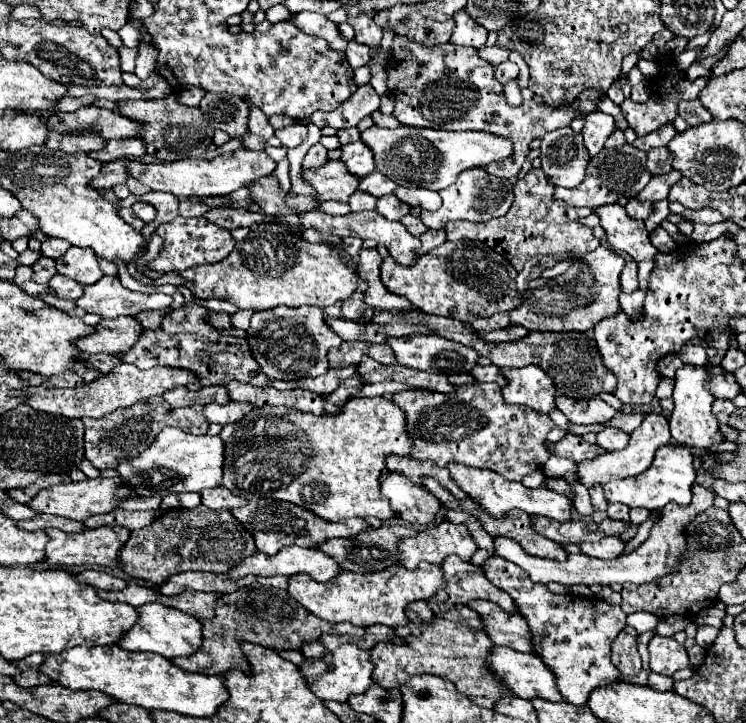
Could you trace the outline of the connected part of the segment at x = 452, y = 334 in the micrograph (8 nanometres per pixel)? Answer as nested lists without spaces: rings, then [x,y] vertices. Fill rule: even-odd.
[[[424,316],[424,324],[442,338],[478,350],[480,356],[490,358],[496,366],[502,368],[522,368],[528,364],[540,366],[554,380],[554,386],[562,396],[582,400],[582,398],[596,398],[600,396],[600,392],[614,394],[616,390],[616,376],[610,370],[604,370],[604,362],[600,358],[600,352],[596,350],[596,342],[592,342],[592,338],[588,338],[586,332],[530,332],[526,338],[516,342],[490,344],[484,342],[482,338],[476,338],[472,330],[466,330],[462,322],[452,318]]]

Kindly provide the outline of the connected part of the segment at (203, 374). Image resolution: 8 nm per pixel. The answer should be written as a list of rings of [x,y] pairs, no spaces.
[[[154,328],[154,330],[144,330],[144,334],[140,336],[140,340],[136,342],[136,346],[132,346],[132,350],[122,354],[122,360],[128,364],[134,364],[138,368],[154,368],[154,366],[176,366],[176,368],[186,368],[192,370],[200,376],[200,384],[202,386],[218,386],[230,380],[238,380],[238,382],[246,382],[252,386],[268,386],[268,382],[272,382],[262,370],[260,366],[256,366],[250,346],[246,340],[234,338],[234,336],[222,336],[220,342],[212,344],[212,346],[204,346],[202,348],[202,340],[200,336],[194,334],[166,334],[162,328]]]

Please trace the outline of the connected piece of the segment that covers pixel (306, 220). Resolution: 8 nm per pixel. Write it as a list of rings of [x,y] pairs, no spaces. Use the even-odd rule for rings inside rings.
[[[312,210],[312,212],[304,212],[300,214],[300,222],[304,228],[316,228],[318,232],[324,232],[324,234],[336,234],[336,236],[356,236],[356,238],[370,238],[378,244],[384,244],[390,252],[390,256],[400,262],[402,266],[412,266],[412,262],[416,262],[418,254],[416,250],[422,246],[420,244],[420,238],[412,236],[400,222],[390,222],[386,220],[384,216],[380,216],[378,212],[350,212],[346,216],[328,216],[328,214],[322,214],[318,210]]]

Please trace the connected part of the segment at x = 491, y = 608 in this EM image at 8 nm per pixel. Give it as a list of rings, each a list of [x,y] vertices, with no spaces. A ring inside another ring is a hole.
[[[472,600],[468,606],[482,614],[484,628],[496,646],[536,654],[536,650],[532,650],[532,634],[528,634],[528,624],[520,614],[504,612],[500,606],[486,600]]]

